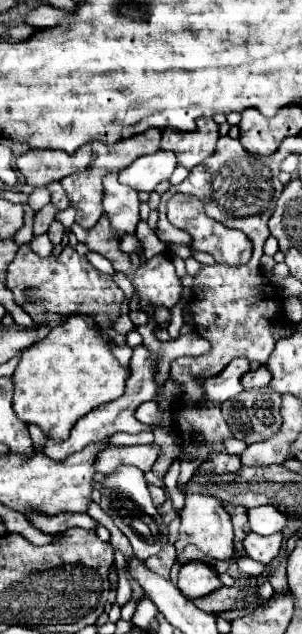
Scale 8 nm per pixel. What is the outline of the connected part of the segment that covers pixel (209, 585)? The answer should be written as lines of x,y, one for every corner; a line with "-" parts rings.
189,562
179,570
177,588
181,594
185,594
185,598
203,598
221,586
223,584
217,572
203,562

